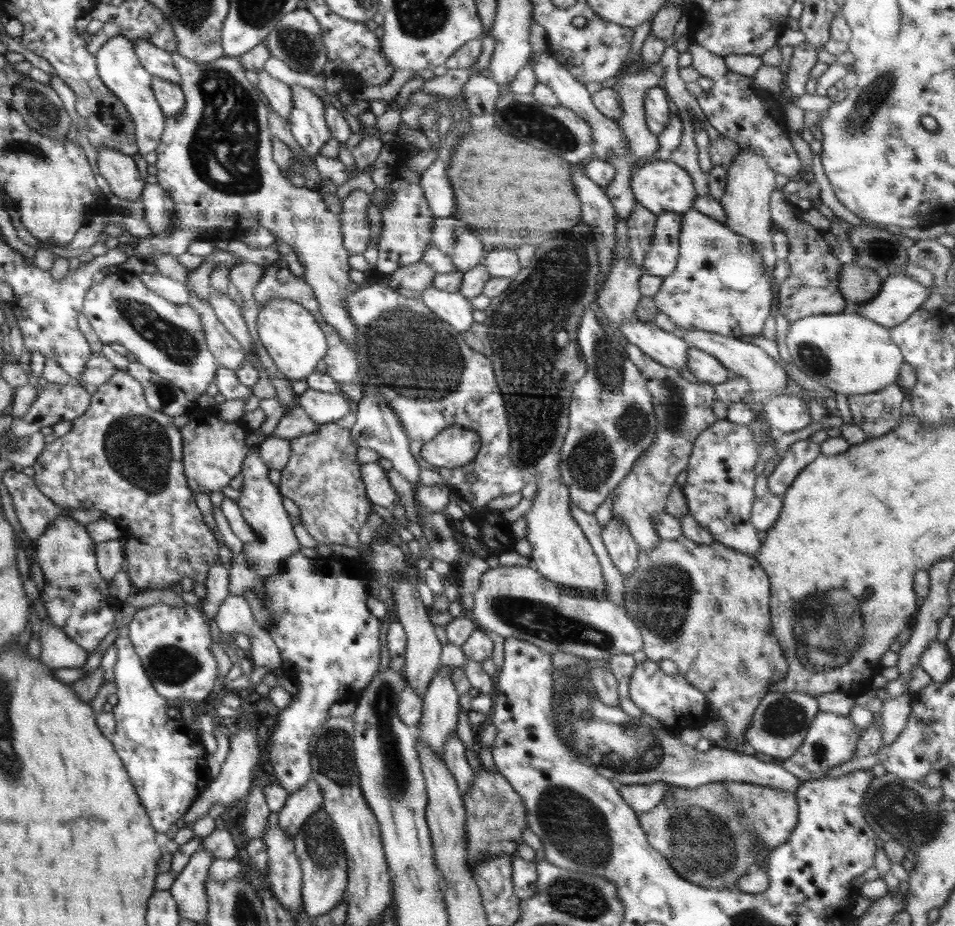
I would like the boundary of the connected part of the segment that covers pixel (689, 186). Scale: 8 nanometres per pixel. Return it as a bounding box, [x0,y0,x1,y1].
[630,159,697,215]

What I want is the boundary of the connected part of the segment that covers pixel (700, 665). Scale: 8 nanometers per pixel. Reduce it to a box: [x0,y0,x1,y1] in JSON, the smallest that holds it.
[622,535,790,751]

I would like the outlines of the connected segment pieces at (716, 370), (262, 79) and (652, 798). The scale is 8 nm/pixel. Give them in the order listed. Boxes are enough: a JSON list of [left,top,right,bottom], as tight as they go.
[[686,348,731,385],[257,69,294,120],[618,782,672,813]]

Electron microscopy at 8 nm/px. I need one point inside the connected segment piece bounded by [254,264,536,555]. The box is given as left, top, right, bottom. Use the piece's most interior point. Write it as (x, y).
(428, 375)

